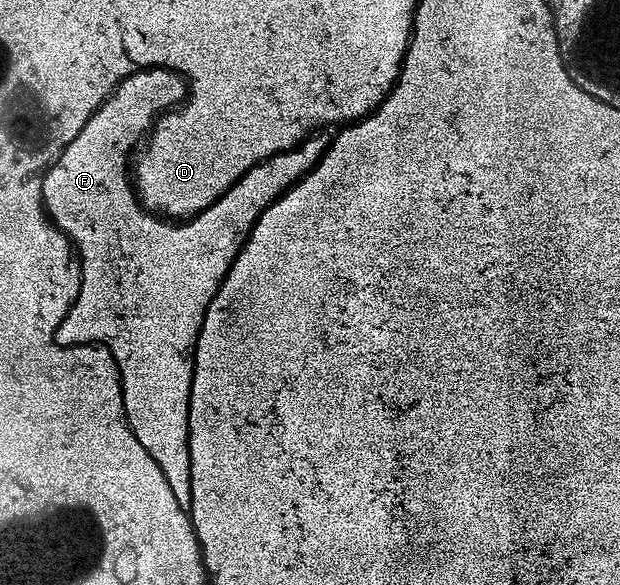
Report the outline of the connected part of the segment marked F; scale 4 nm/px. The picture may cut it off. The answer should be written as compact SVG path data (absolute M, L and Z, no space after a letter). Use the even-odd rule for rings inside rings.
M147 67L145 70L135 71L115 86L114 92L99 106L97 112L86 121L85 128L75 131L75 146L71 146L71 149L67 150L59 165L55 170L52 170L50 178L47 178L46 184L47 202L51 207L51 211L47 214L48 217L55 220L61 214L75 214L73 250L85 252L85 273L87 274L85 296L79 298L79 305L71 309L70 317L66 319L66 322L63 322L63 330L59 330L59 338L103 338L103 342L111 342L111 346L115 346L115 354L119 354L119 366L125 368L127 410L133 412L133 422L130 425L135 426L135 434L142 436L143 443L149 444L152 456L159 458L157 468L161 468L161 472L169 484L169 492L173 492L173 496L177 496L177 504L181 504L183 510L189 508L189 472L191 471L187 442L183 441L183 436L187 434L187 426L183 424L183 404L187 402L187 378L191 378L191 358L187 358L187 350L191 350L191 338L195 338L195 326L199 326L199 314L203 314L203 306L207 306L207 298L213 297L219 291L223 277L229 272L233 260L239 254L239 249L243 246L244 240L247 239L247 233L252 230L252 226L260 218L261 212L319 162L320 156L327 151L332 139L332 135L328 131L316 131L295 148L283 153L275 153L273 156L267 157L265 161L258 162L249 172L245 172L244 176L239 177L237 183L231 185L216 202L209 204L209 208L205 208L194 218L179 220L174 226L167 226L147 217L147 214L143 214L142 210L139 210L139 207L135 204L135 200L131 196L133 191L128 190L127 182L124 182L124 154L127 154L127 149L130 149L131 142L142 139L152 129L159 114L180 105L186 99L186 95L186 79L175 70L163 67ZM151 358L171 358L171 362L151 362Z

